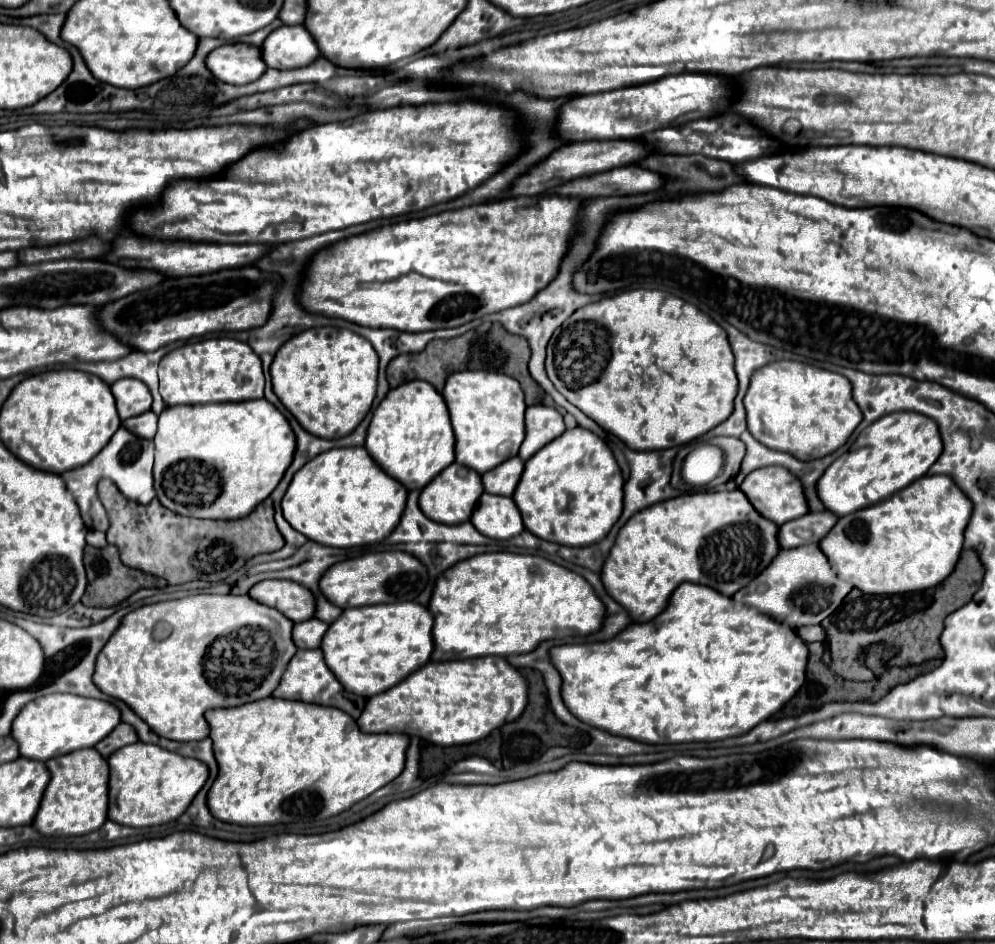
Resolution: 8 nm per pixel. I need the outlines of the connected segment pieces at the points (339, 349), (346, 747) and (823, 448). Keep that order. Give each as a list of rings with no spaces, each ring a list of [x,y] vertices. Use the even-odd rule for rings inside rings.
[[[335,326],[309,328],[287,340],[271,364],[273,392],[297,422],[319,438],[351,434],[373,406],[377,392],[377,352],[371,344]]]
[[[265,698],[235,708],[207,710],[219,776],[209,790],[209,810],[215,818],[241,826],[289,824],[325,820],[349,810],[359,800],[395,780],[405,768],[407,734],[365,734],[343,710],[295,700]]]
[[[779,360],[759,368],[753,374],[749,390],[745,394],[745,410],[747,410],[747,428],[755,436],[755,440],[773,450],[791,452],[799,460],[823,458],[835,452],[849,440],[851,432],[861,422],[861,410],[851,396],[851,382],[845,376],[795,360]]]

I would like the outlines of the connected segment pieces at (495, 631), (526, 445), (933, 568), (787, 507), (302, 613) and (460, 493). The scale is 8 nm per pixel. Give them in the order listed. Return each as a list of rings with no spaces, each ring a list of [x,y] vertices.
[[[493,552],[483,556],[473,556],[455,564],[451,572],[443,572],[435,584],[429,610],[435,616],[433,640],[435,650],[431,660],[463,660],[477,656],[511,656],[533,652],[543,640],[555,636],[589,636],[597,632],[605,618],[605,606],[595,594],[593,586],[579,576],[577,572],[559,566],[547,558],[533,554],[511,554],[511,552]]]
[[[529,406],[525,414],[525,426],[527,434],[519,450],[519,458],[527,462],[535,452],[539,452],[543,446],[547,446],[551,440],[561,436],[565,432],[563,416],[549,406]]]
[[[923,476],[883,502],[841,516],[821,546],[839,578],[865,594],[927,590],[953,572],[971,512],[973,502],[951,476]]]
[[[783,466],[759,468],[759,470],[751,472],[747,476],[747,480],[743,480],[743,484],[739,488],[747,494],[747,498],[751,500],[751,504],[755,506],[755,510],[759,510],[761,516],[767,516],[769,520],[775,520],[775,524],[779,524],[779,526],[809,512],[809,504],[807,504],[801,480],[797,476],[793,476]]]
[[[263,580],[249,592],[251,598],[279,608],[293,622],[303,622],[315,616],[315,596],[309,588],[293,580]]]
[[[453,462],[449,468],[445,468],[439,476],[435,476],[423,488],[419,504],[423,508],[423,514],[431,516],[431,520],[435,520],[435,522],[441,522],[441,524],[461,524],[461,522],[467,522],[471,518],[471,514],[473,514],[481,494],[483,494],[481,476],[475,470]]]

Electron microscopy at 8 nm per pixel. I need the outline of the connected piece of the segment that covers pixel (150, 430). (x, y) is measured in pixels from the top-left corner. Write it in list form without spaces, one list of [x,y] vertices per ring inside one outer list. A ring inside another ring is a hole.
[[[153,410],[141,414],[141,416],[133,416],[131,420],[125,420],[123,426],[127,426],[127,430],[135,432],[137,436],[143,436],[143,438],[155,438],[155,432],[157,432],[157,414]]]

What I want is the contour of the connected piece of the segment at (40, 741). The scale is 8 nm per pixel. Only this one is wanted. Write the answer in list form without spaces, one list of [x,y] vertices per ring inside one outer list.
[[[47,694],[29,702],[13,720],[13,738],[19,744],[21,756],[33,760],[49,760],[59,754],[69,754],[79,748],[95,746],[121,722],[121,712],[115,704],[77,694]]]

